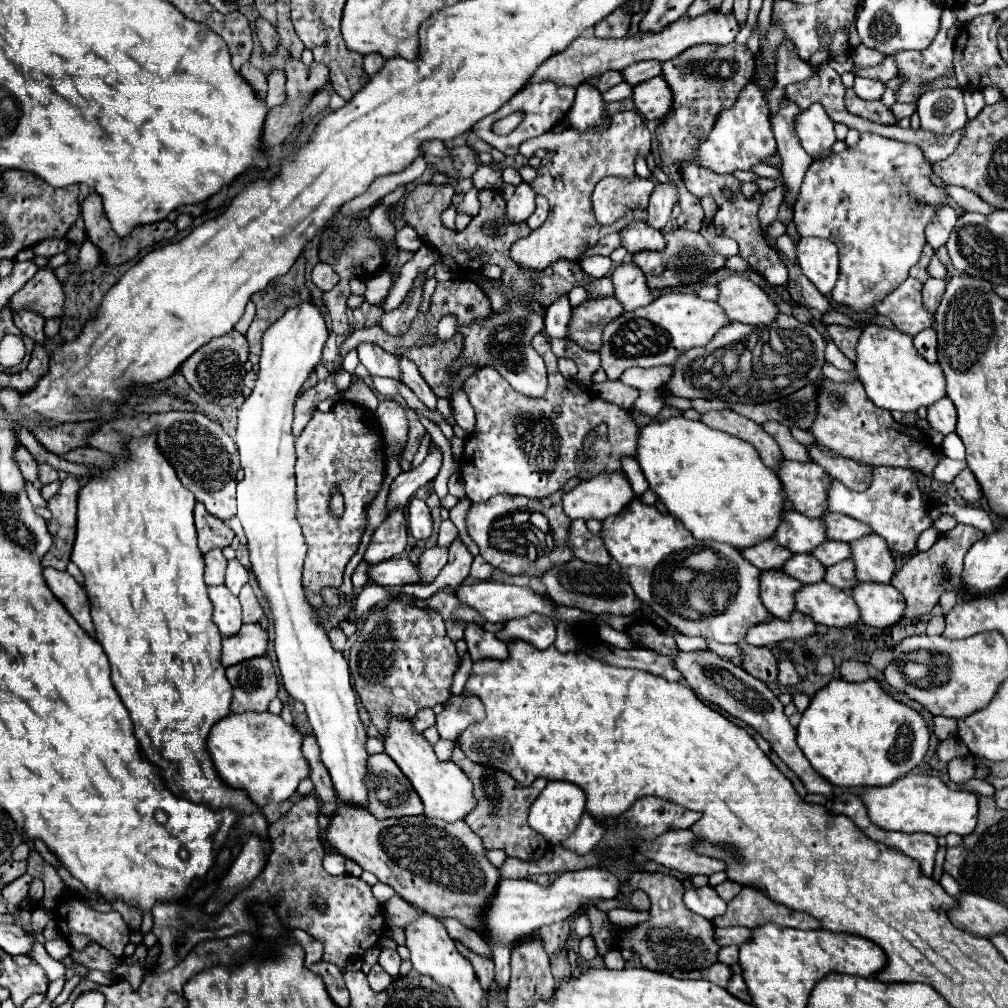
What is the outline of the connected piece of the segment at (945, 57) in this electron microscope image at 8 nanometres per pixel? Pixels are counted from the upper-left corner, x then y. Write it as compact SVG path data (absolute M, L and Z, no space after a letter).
M945 8L941 14L941 28L933 44L925 50L897 52L895 60L899 66L899 76L905 78L899 88L897 102L915 102L917 90L939 76L953 76L953 42L947 38L947 30L957 24L953 10Z

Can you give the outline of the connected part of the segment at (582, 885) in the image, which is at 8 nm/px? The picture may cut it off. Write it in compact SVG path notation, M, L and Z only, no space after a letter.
M589 868L579 872L563 872L549 886L539 886L531 880L509 880L501 878L497 894L491 900L491 906L485 910L485 942L493 950L495 960L495 988L505 990L509 984L509 944L519 936L527 936L533 930L539 930L545 924L563 922L575 914L581 914L585 908L595 906L599 900L617 898L621 892L621 880L601 868Z

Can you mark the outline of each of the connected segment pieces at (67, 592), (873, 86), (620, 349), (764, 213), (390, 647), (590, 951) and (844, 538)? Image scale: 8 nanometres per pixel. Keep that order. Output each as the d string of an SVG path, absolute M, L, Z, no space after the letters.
M45 568L45 580L51 592L59 598L59 602L69 610L69 614L79 622L89 636L95 636L95 626L91 622L91 602L85 590L75 582L75 578L67 572L59 572L55 568Z
M857 76L853 90L861 100L881 100L883 92L885 92L885 84L881 80L871 80L871 78Z
M667 292L649 306L625 312L605 326L603 348L599 350L601 366L607 372L607 380L619 380L619 376L633 366L671 366L679 354L693 346L705 346L719 332L719 328L729 322L731 320L723 314L723 308L719 308L717 302L707 302L695 294Z
M777 180L777 186L771 192L761 192L761 196L763 196L763 202L759 208L759 222L761 222L763 234L765 234L767 226L777 218L777 212L779 212L781 200L783 200L783 184Z
M393 600L389 602L389 606L379 606L371 610L349 654L353 688L359 694L367 712L371 714L371 722L379 730L381 738L387 734L387 724L391 716L397 716L399 720L413 718L417 710L443 704L449 698L449 686L453 682L457 666L459 658L455 652L455 644L449 640L445 632L441 614L431 608L419 608L415 602L405 602L405 600Z
M585 937L581 940L579 954L586 961L591 961L597 956L597 949L593 938Z
M827 512L827 516L823 516L823 522L827 526L827 538L829 540L839 540L839 542L847 542L847 544L873 532L871 528L867 528L867 524L861 524L859 520L849 518L845 514Z

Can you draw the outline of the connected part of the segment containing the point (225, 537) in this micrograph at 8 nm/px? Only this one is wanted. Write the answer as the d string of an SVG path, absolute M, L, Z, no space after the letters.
M201 502L195 504L195 528L199 536L199 550L207 554L211 548L231 546L235 532L227 528L219 518L211 516Z

